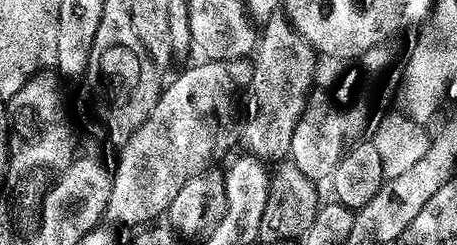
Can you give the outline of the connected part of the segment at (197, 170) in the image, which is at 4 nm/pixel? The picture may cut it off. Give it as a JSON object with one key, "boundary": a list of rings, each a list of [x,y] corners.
{"boundary":[[[243,58],[241,60],[207,60],[203,59],[202,64],[198,64],[195,68],[186,69],[182,76],[178,76],[174,81],[171,79],[169,83],[163,87],[161,96],[158,97],[156,106],[152,110],[152,114],[148,114],[148,118],[144,123],[135,130],[126,143],[121,145],[120,151],[122,152],[118,156],[118,165],[113,165],[112,179],[110,182],[110,193],[108,194],[108,202],[106,203],[106,211],[104,213],[105,219],[111,225],[114,224],[142,224],[147,222],[154,222],[157,216],[161,217],[166,211],[166,207],[172,202],[172,198],[176,198],[176,194],[180,194],[180,186],[184,186],[184,182],[188,182],[192,178],[201,176],[203,172],[208,168],[215,167],[219,163],[218,159],[233,146],[234,140],[236,144],[236,124],[234,128],[234,99],[239,96],[240,93],[249,85],[250,79],[254,76],[254,65],[249,59]]]}

